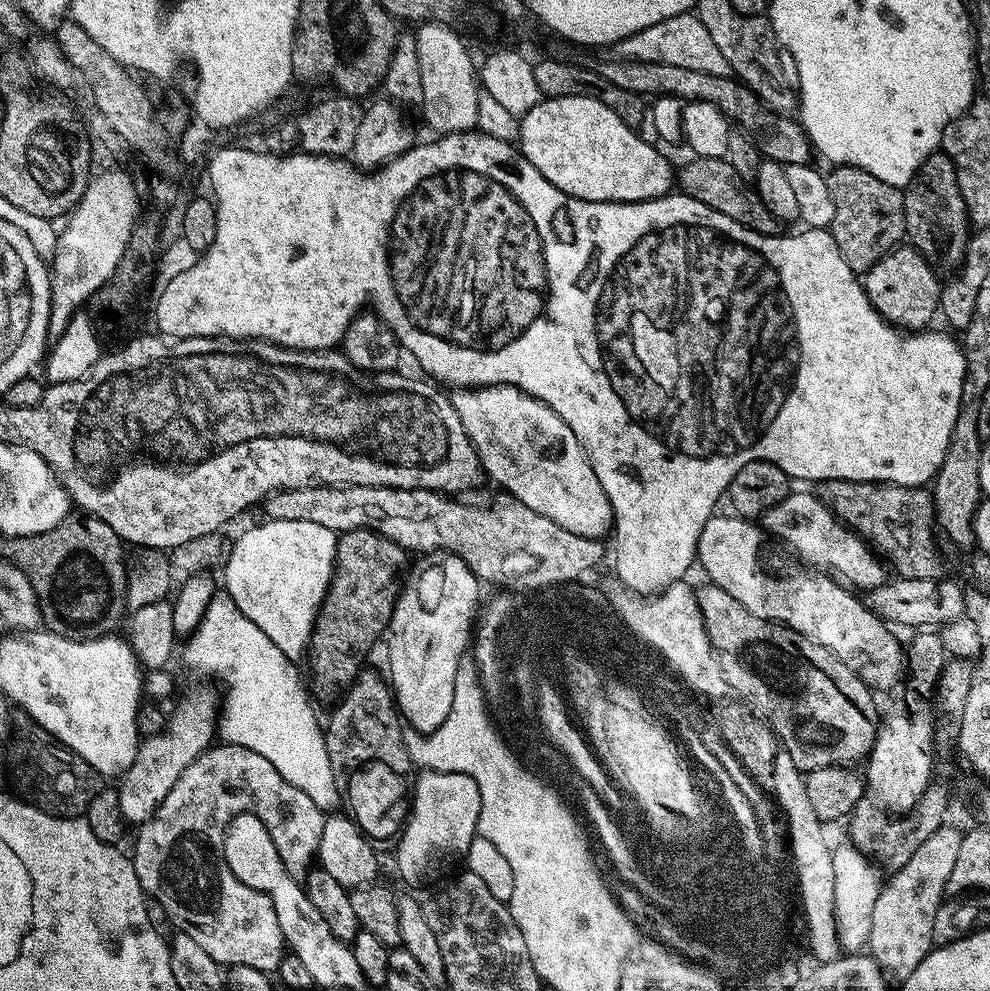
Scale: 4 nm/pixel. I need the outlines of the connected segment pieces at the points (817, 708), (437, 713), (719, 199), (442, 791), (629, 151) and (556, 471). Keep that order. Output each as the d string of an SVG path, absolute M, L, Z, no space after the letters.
M708 582L705 583L705 588L702 588L702 586L696 588L696 597L698 598L698 606L702 610L702 614L704 615L704 625L706 626L706 634L710 638L710 642L712 643L712 650L716 653L716 663L720 666L720 672L724 677L726 678L726 682L728 683L728 686L736 685L736 688L740 689L740 692L744 693L744 696L747 696L749 698L752 698L754 700L755 705L757 705L759 708L763 708L762 713L766 714L766 716L771 716L772 720L775 720L776 728L779 729L780 734L780 744L783 745L783 748L786 749L786 751L790 754L790 758L794 758L794 762L805 772L808 774L815 773L817 770L828 770L831 769L833 766L852 766L848 764L852 764L855 762L855 760L863 761L865 757L871 753L872 747L874 746L876 742L876 733L878 731L878 716L876 720L876 700L874 697L873 689L869 688L867 684L864 683L863 680L860 679L859 676L856 675L856 673L852 672L850 670L850 666L846 666L846 662L842 662L834 653L832 653L830 650L826 650L826 646L822 646L818 642L814 642L810 638L806 638L803 636L801 632L795 632L792 628L787 628L784 624L778 624L775 620L763 620L762 618L758 618L754 614L750 614L750 610L746 610L742 606L742 602L738 602L734 598L730 598L730 594L726 594L726 590L722 590L718 585Z
M430 552L419 557L414 567L407 573L403 581L405 592L398 598L392 611L392 622L388 626L386 641L388 640L388 672L391 687L399 715L406 721L407 727L413 732L425 734L438 730L442 722L450 714L454 706L454 682L458 674L460 661L465 659L470 648L470 641L474 636L474 625L478 619L478 609L481 607L481 581L470 570L462 558L453 552Z
M705 156L692 158L681 172L679 169L678 188L683 195L734 218L739 224L748 225L764 236L774 236L781 231L781 221L777 220L774 214L770 214L766 202L762 202L759 194L735 172L734 166L729 164L727 159L715 160Z
M451 772L419 773L420 781L415 781L414 791L410 796L410 811L404 831L399 835L396 852L396 866L403 882L412 888L422 888L440 879L450 868L460 863L468 855L468 850L477 835L476 827L480 817L480 791L474 781L457 778Z
M549 96L519 117L519 122L520 151L550 183L568 196L590 202L613 200L619 204L629 204L639 200L657 200L659 196L669 195L673 191L674 168L672 172L671 162L654 145L647 144L637 129L626 126L626 122L622 122L622 118L614 114L614 110L610 110L593 96Z
M492 384L488 388L461 388L451 393L450 399L462 422L464 433L480 456L483 471L494 483L501 484L504 487L501 489L507 495L580 537L600 540L609 529L613 529L615 518L611 497L602 490L602 484L578 442L577 435L566 422L562 422L558 414L554 414L554 410L547 408L541 400L527 396L521 388L512 388L509 384Z

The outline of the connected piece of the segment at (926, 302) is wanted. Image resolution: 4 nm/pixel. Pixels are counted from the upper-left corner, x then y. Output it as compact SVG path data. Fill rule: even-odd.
M897 246L886 253L870 270L863 273L864 292L878 314L900 330L924 330L940 310L941 277L931 268L917 248ZM937 276L937 277L936 277Z

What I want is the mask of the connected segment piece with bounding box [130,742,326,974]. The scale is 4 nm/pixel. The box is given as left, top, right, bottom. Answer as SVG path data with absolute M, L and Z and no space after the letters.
M225 742L210 747L182 772L153 816L139 825L136 853L131 853L130 859L145 893L157 899L165 907L169 921L173 925L176 923L179 931L194 938L194 942L198 942L198 946L202 946L202 950L206 950L216 964L250 966L259 972L272 974L286 955L278 914L274 912L269 896L254 891L233 874L224 853L224 831L232 823L233 816L240 816L253 807L252 796L256 796L256 817L266 826L278 850L278 858L282 858L286 870L293 876L303 877L317 859L326 812L316 806L308 794L286 782L282 774L261 754Z

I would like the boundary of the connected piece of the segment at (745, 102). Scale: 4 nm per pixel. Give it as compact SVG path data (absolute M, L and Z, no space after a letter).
M612 58L609 64L599 65L598 71L614 86L622 86L622 90L636 92L645 98L677 96L684 102L701 100L718 106L718 110L722 110L722 114L727 116L737 129L751 136L763 159L783 165L807 164L813 159L811 156L814 156L814 149L799 119L773 112L739 78L715 77L712 74L702 74L701 71L686 70L685 67L616 58Z

